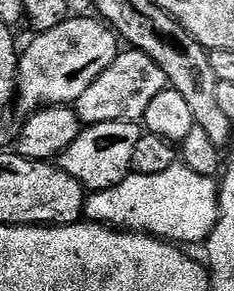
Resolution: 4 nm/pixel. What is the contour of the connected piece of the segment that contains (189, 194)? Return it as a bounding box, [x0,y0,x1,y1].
[85,161,218,245]

